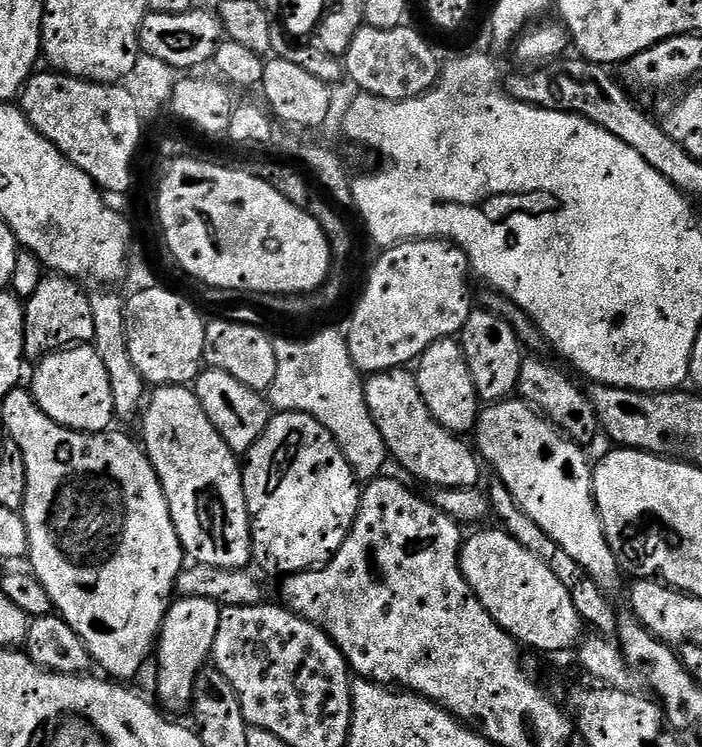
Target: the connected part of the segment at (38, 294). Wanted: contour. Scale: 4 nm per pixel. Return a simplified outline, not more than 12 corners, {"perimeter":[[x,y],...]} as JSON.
{"perimeter":[[48,274],[24,304],[24,354],[88,346],[81,281]]}

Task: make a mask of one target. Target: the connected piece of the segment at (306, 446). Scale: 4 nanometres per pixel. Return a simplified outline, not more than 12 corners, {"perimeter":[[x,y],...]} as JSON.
{"perimeter":[[276,412],[242,471],[252,558],[319,568],[362,484],[304,412]]}

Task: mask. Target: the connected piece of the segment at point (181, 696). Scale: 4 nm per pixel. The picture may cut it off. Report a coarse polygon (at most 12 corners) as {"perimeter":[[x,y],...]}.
{"perimeter":[[182,596],[156,641],[156,692],[191,705],[218,638],[221,605]]}

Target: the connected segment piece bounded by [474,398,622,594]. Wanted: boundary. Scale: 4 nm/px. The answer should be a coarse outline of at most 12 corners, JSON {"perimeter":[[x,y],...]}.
{"perimeter":[[519,398],[474,447],[518,507],[615,594],[587,451]]}

